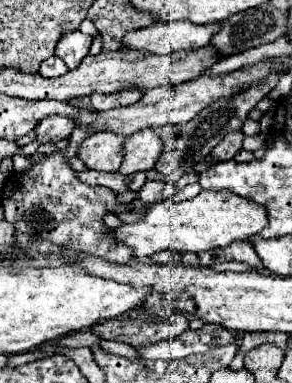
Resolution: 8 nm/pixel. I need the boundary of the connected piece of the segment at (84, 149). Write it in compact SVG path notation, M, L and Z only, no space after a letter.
M111 131L95 133L83 141L79 147L79 157L89 169L97 171L119 171L123 163L123 143L125 135L115 135Z

